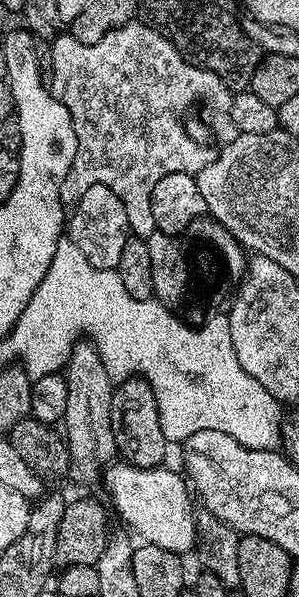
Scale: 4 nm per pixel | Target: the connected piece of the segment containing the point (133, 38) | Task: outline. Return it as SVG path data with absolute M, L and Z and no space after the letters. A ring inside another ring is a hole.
M138 20L131 21L128 25L121 27L117 31L109 31L109 35L105 35L105 39L101 39L92 45L81 43L76 37L70 35L56 36L50 42L51 54L53 55L53 79L49 82L49 88L54 97L69 111L69 115L73 119L73 131L77 135L77 155L61 183L61 191L59 192L59 198L63 200L64 206L74 206L75 202L81 199L81 195L85 195L85 191L89 191L89 187L94 185L109 187L109 191L113 191L113 195L117 195L117 199L121 199L121 203L125 207L125 215L129 219L130 232L134 236L146 239L150 233L156 232L156 227L153 223L151 192L157 183L157 179L165 179L165 175L170 173L199 174L205 167L209 167L211 162L210 155L216 152L217 147L229 144L237 135L237 130L231 118L231 99L233 93L221 78L182 57L179 54L179 50L167 38L160 35L158 29L147 23L144 23L144 25L139 24ZM193 121L197 125L205 125L205 133L207 133L209 143L205 143L205 141L203 143L191 143L189 139L185 139L185 135L179 131L179 127L175 131L177 137L173 135L173 125L191 125Z

